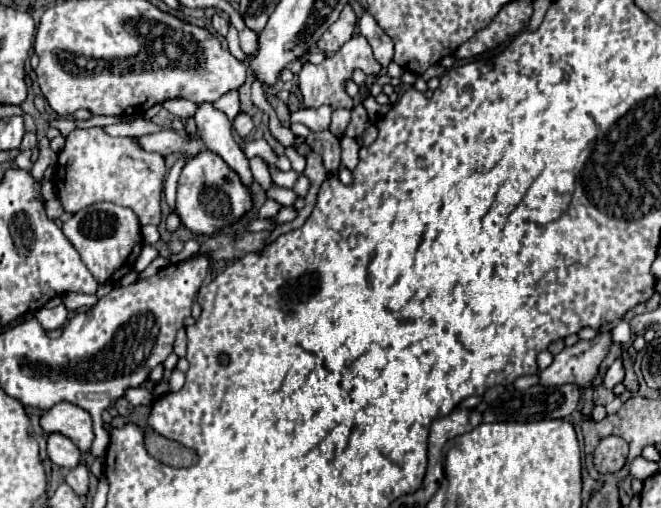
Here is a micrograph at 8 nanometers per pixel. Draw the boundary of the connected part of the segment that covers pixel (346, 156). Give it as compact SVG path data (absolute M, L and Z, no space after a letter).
M344 136L340 140L340 146L342 146L342 166L346 166L348 170L354 170L356 164L358 164L358 142L354 138L348 138Z

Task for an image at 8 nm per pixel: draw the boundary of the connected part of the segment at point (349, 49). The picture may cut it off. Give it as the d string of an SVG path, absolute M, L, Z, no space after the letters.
M360 34L352 36L334 56L328 56L322 64L318 64L318 66L314 66L310 62L304 64L302 72L298 74L298 78L300 78L298 86L300 86L300 92L302 92L302 98L304 98L304 106L318 108L322 104L328 104L332 108L352 108L350 106L350 96L344 90L344 82L350 78L354 68L360 68L360 70L364 70L364 74L372 74L372 76L376 76L380 72L380 68L382 68L374 60L372 48L368 46L366 38L360 36Z

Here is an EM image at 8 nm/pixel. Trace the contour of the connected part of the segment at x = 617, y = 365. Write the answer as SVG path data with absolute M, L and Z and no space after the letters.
M618 358L610 368L608 368L608 372L606 372L606 376L604 376L604 386L608 388L608 390L612 390L618 382L622 382L624 380L624 366L622 366L622 360Z

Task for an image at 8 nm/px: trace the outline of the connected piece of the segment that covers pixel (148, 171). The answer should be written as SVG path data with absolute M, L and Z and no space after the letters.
M102 128L72 130L66 136L64 148L58 152L56 162L56 194L68 214L96 204L112 202L132 208L140 224L160 224L160 200L164 186L166 166L160 154L144 152L132 138L112 138Z

